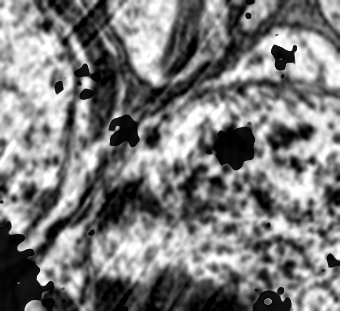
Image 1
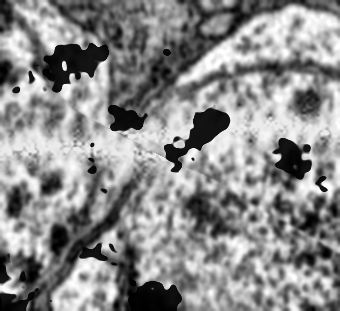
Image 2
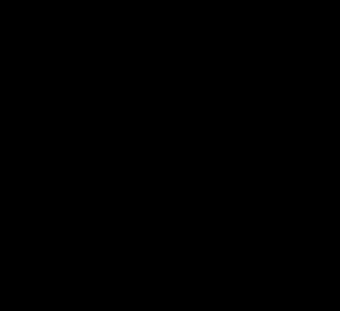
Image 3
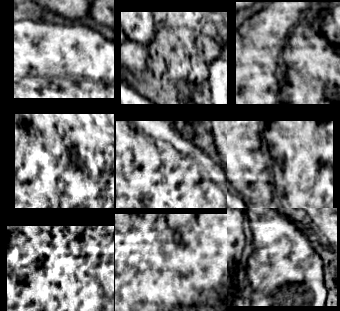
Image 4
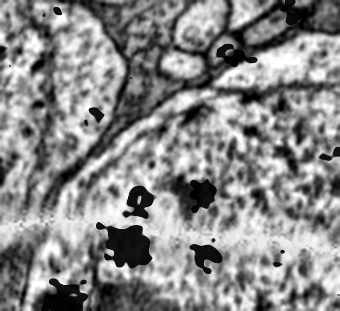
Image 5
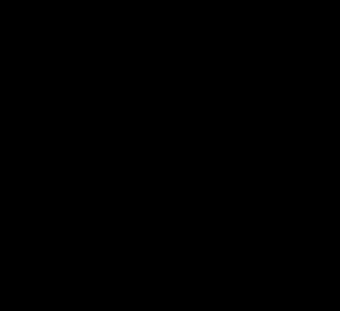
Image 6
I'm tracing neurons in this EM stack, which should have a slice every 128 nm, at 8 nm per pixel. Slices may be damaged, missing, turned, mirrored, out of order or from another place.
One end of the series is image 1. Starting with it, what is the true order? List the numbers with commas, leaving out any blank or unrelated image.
1, 2, 4, 5

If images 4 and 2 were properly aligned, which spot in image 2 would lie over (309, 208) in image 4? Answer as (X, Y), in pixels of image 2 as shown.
(64, 227)

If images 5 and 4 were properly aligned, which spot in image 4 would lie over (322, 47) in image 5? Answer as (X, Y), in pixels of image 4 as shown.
(27, 36)

